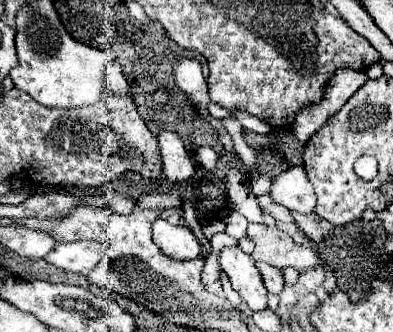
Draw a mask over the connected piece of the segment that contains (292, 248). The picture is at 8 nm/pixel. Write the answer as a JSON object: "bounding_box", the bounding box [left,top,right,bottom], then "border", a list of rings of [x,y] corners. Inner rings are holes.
{"bounding_box":[247,223,321,271],"border":[[[249,223],[247,237],[255,243],[253,259],[265,261],[277,269],[287,265],[295,267],[297,271],[315,269],[321,261],[309,247],[295,245],[293,239],[277,227],[267,227],[261,223]]]}

